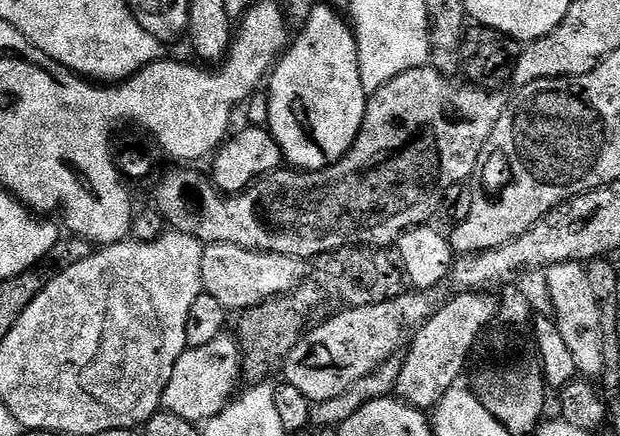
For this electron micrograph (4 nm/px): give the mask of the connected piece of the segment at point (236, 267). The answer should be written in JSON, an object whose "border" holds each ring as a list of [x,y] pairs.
{"border":[[[226,243],[204,245],[202,255],[204,292],[214,295],[214,299],[229,311],[249,309],[260,301],[281,297],[283,293],[297,289],[308,276],[308,270],[309,266],[299,257],[259,253],[256,249],[243,249]]]}

